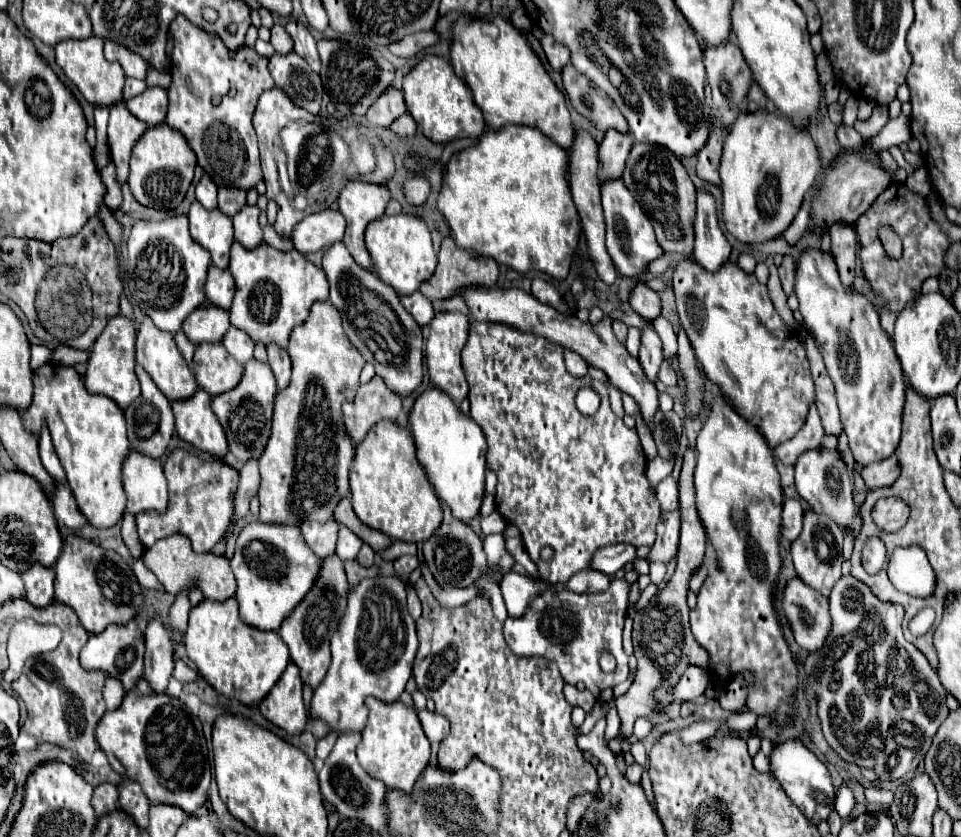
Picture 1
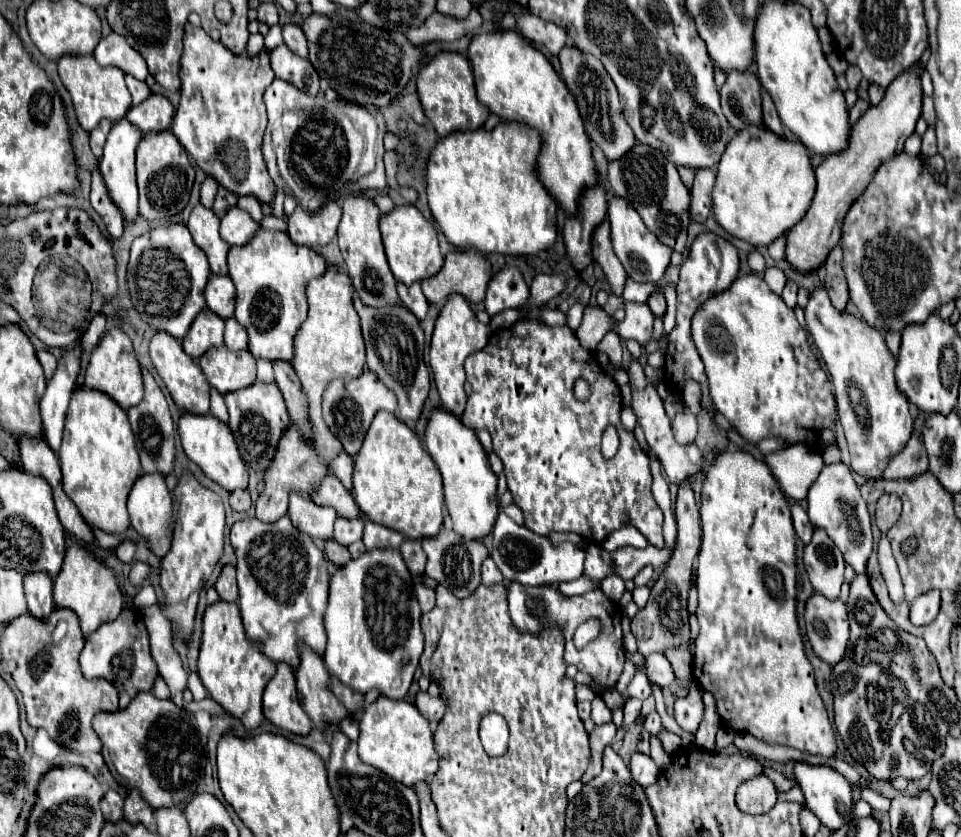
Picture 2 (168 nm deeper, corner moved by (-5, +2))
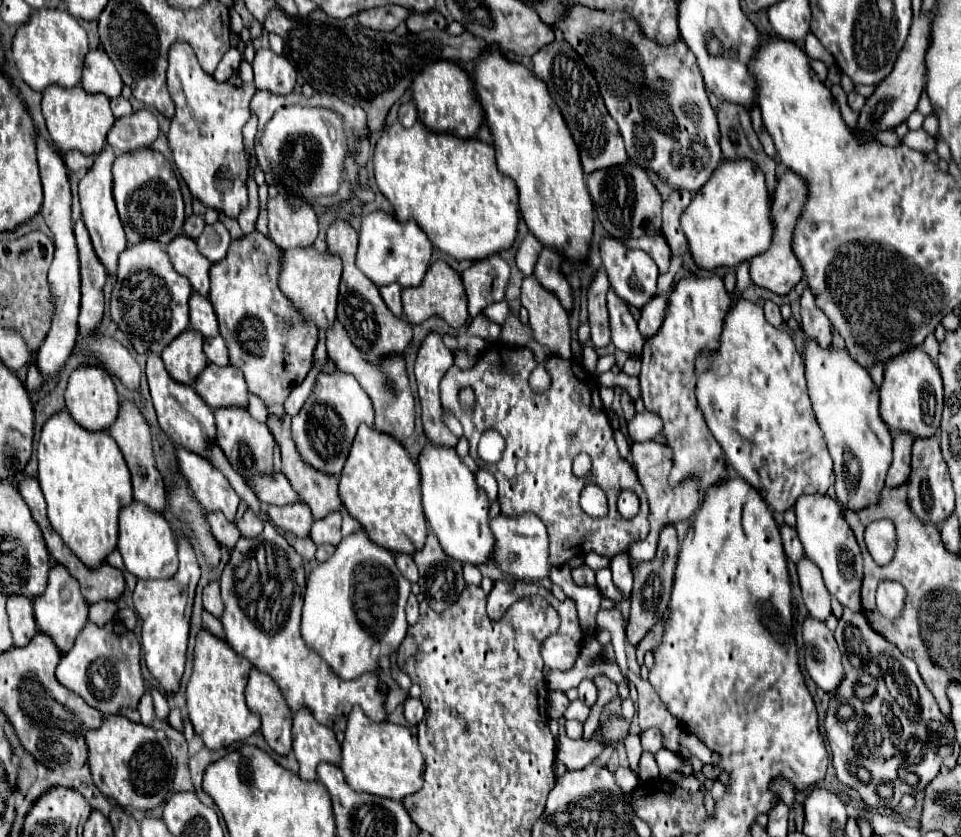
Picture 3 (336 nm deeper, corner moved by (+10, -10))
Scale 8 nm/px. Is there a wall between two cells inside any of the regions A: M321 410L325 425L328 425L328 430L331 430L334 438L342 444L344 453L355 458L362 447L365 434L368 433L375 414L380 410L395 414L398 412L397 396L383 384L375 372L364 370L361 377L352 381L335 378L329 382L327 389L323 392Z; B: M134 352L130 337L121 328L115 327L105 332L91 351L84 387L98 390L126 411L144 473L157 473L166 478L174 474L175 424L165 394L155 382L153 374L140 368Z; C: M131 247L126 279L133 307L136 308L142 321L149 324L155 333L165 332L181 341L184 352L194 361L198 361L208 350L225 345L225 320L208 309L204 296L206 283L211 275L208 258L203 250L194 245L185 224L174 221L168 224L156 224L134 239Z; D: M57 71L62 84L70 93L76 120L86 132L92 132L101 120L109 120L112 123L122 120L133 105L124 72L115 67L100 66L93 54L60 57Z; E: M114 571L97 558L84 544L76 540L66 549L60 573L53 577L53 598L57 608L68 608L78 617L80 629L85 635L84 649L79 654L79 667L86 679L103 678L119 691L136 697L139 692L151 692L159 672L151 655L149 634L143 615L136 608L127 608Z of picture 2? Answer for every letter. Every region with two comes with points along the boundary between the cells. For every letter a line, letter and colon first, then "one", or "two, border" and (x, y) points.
A: one
B: two, border (141, 369), (143, 396), (140, 401), (126, 411)
C: two, border (206, 307), (195, 316), (180, 340)
D: one
E: two, border (125, 605), (117, 617), (99, 625), (85, 636)

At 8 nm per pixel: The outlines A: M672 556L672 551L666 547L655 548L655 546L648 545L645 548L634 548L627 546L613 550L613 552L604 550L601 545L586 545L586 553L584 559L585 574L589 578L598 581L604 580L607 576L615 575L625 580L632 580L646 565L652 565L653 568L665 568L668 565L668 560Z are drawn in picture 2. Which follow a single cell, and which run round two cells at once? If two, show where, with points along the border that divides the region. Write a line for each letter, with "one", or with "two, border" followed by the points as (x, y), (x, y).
A: one

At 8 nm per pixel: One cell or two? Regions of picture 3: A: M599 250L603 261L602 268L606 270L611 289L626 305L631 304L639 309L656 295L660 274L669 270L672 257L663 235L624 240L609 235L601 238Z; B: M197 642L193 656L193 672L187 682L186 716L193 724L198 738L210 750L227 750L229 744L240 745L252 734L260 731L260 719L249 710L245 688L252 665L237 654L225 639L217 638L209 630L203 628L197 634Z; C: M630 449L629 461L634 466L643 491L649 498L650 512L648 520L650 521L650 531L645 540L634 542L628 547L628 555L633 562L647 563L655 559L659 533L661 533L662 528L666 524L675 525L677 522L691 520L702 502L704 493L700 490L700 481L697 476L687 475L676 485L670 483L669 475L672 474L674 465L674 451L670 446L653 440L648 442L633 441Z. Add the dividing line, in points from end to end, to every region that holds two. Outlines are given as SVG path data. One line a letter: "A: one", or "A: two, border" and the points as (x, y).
A: two, border (623, 240), (629, 247), (642, 249), (653, 260), (660, 273)
B: one
C: one

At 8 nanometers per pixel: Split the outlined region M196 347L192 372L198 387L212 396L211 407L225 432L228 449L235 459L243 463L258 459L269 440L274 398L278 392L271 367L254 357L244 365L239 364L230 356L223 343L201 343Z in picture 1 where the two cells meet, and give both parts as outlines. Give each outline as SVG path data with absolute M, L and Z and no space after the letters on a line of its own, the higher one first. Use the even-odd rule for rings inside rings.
M201 343L195 348L192 372L198 387L214 397L237 386L244 365L239 364L223 343Z
M253 357L244 364L243 375L234 389L212 397L211 407L221 423L227 437L228 449L235 459L246 463L262 455L272 429L276 392L278 389L271 367Z

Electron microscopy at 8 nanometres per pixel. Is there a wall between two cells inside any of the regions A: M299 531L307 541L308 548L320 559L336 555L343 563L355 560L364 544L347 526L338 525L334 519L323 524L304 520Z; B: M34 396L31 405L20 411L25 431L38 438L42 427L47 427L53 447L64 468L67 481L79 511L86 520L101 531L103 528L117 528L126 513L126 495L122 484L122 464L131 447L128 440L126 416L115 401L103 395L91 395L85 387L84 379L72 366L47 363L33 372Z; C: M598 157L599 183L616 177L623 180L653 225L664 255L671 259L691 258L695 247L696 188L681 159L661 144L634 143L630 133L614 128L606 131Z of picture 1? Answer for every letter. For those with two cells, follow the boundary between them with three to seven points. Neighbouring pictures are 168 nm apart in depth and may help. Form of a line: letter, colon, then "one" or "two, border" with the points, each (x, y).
A: two, border (338, 525), (335, 545), (336, 554)
B: one
C: two, border (634, 143), (628, 153), (621, 176)

